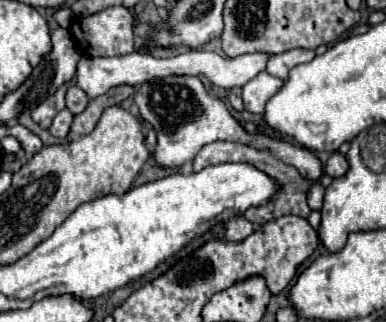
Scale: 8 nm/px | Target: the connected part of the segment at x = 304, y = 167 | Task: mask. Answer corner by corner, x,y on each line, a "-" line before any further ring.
163,78
163,80
153,80
149,84
143,84
135,92
135,104
139,108
141,120
149,122
157,134
157,146
153,152
153,160
161,168
177,170
185,162
191,162
195,154
209,142
217,140
227,140
227,142
241,142
257,150
269,150
275,158
281,162
295,166
299,174
303,174
309,180
317,180
321,176
321,162
319,158
293,142
287,140
273,140
263,134
251,134
247,132
239,120
229,112
227,104
223,98
209,96
207,90
203,90
203,84
199,78

